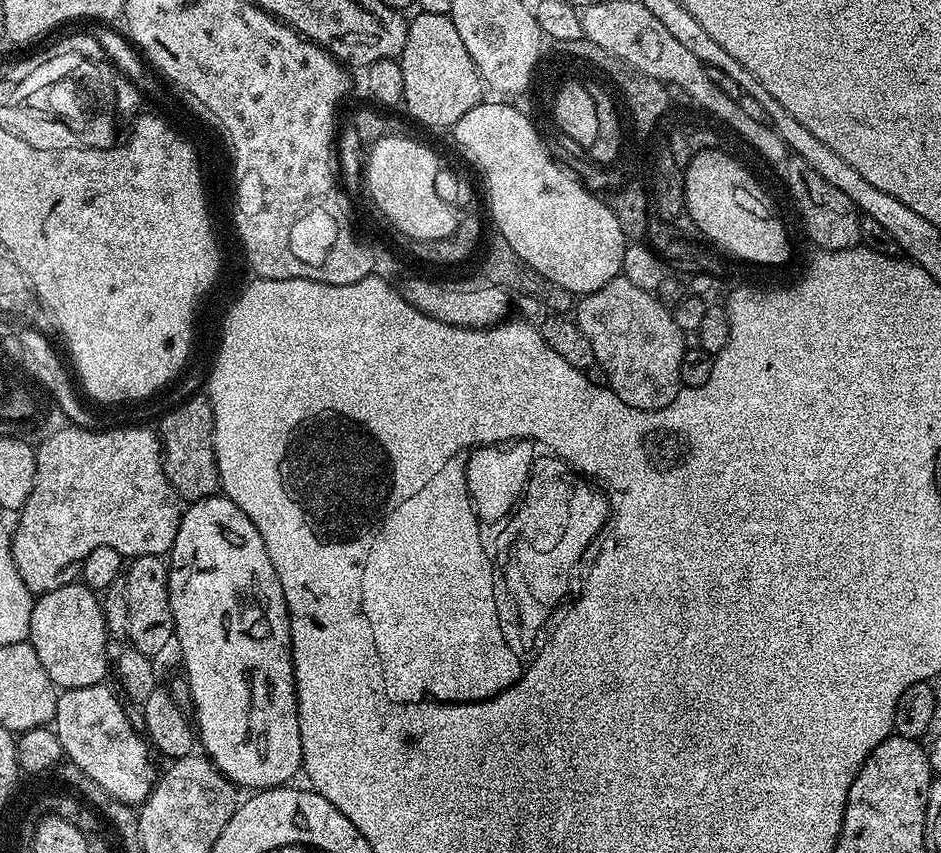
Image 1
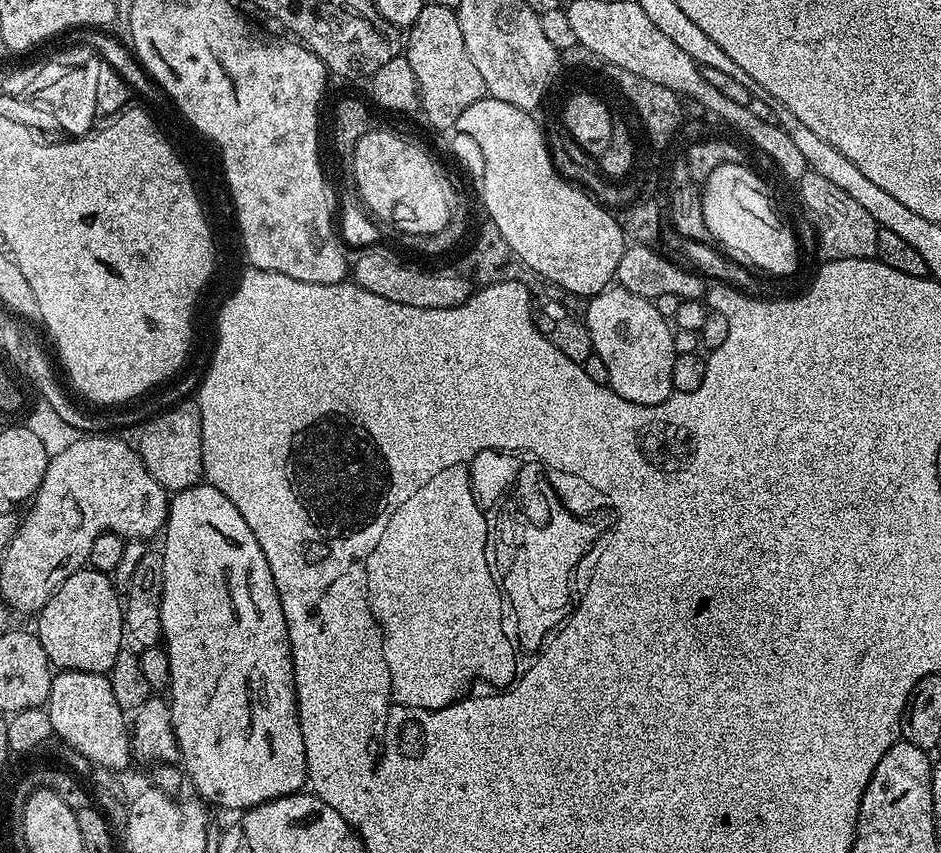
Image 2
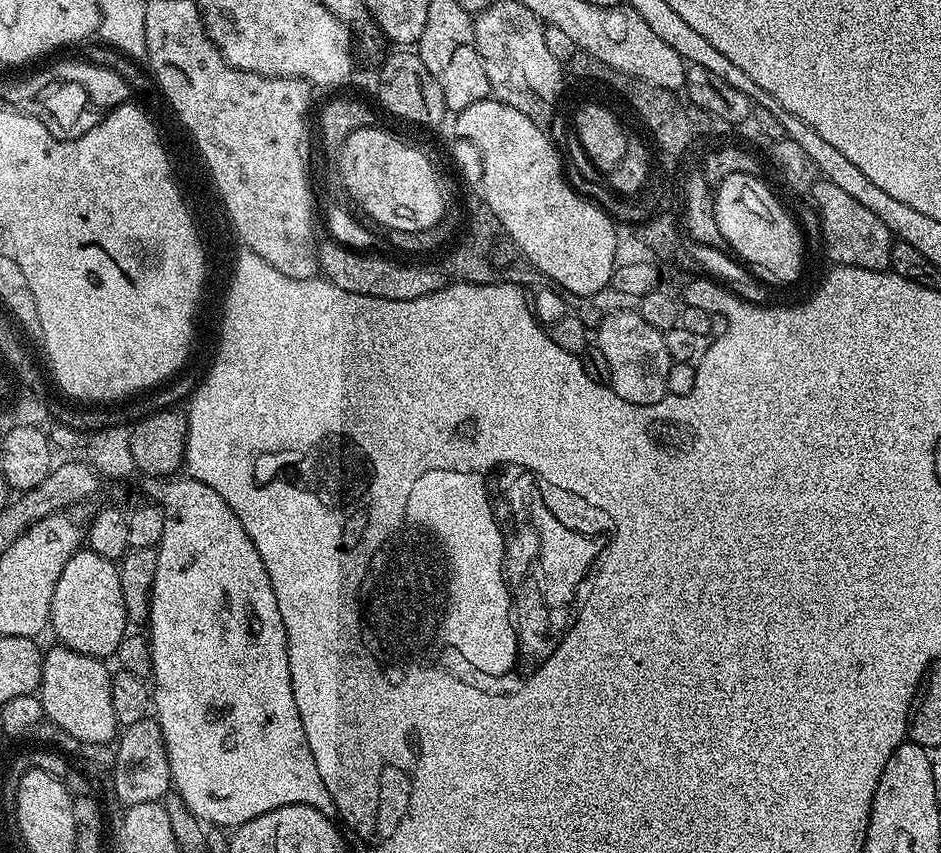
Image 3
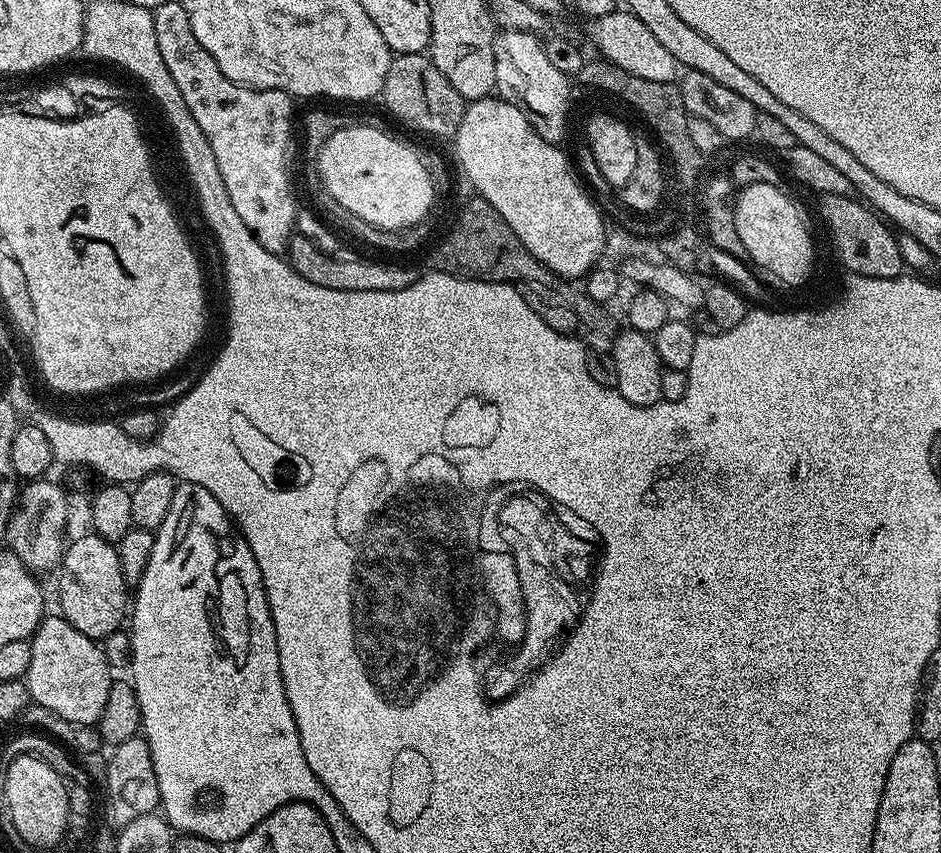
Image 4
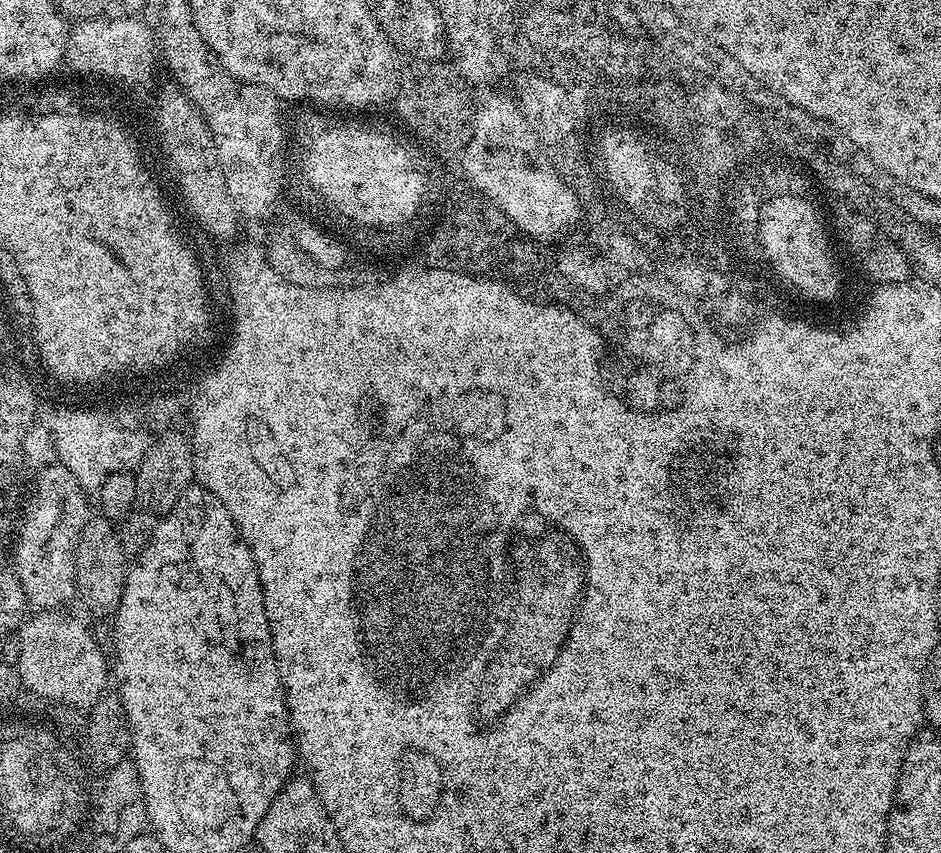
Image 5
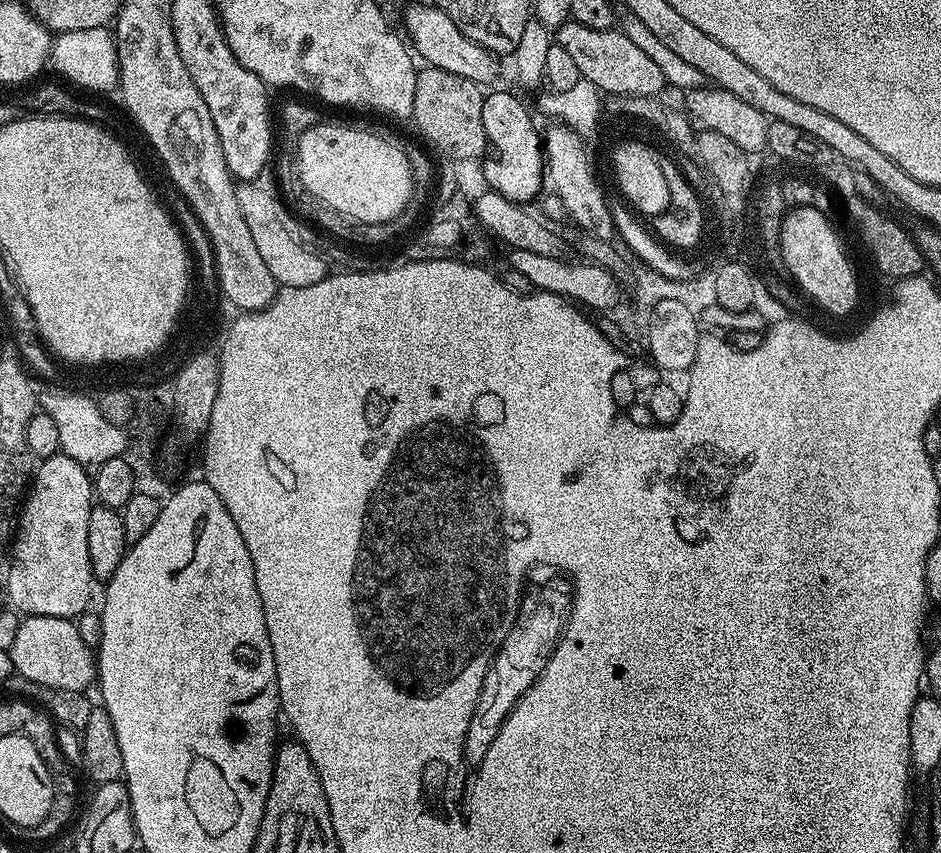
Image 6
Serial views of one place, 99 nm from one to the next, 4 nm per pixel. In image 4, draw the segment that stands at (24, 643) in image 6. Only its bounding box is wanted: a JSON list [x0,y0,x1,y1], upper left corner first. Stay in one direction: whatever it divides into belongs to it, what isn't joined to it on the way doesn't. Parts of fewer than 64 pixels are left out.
[22,614,114,726]

